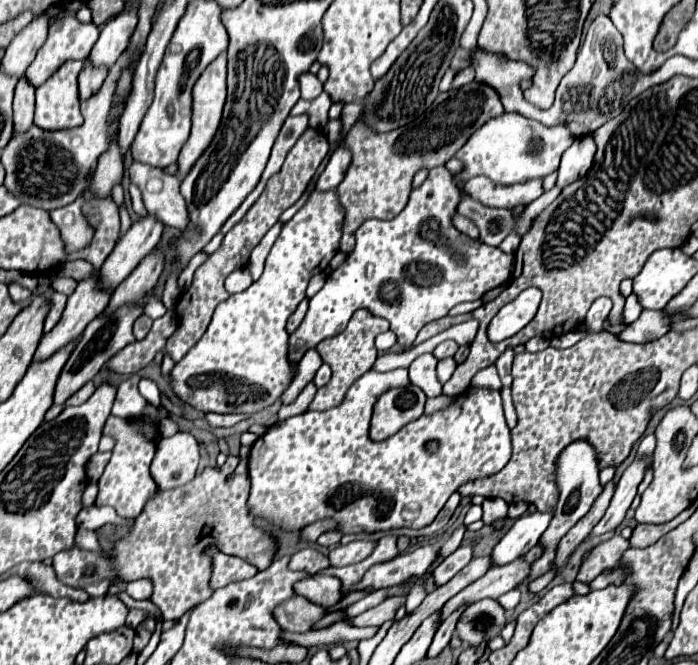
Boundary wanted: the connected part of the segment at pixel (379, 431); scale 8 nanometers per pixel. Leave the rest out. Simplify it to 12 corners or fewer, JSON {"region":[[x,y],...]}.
{"region":[[417,385],[389,389],[375,403],[369,437],[395,435],[423,415]]}

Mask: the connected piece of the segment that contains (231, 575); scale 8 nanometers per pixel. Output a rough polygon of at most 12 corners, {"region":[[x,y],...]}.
{"region":[[209,546],[211,589],[247,579],[257,567]]}

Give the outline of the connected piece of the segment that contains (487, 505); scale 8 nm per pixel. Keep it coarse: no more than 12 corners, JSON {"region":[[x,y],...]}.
{"region":[[503,499],[483,501],[483,523],[493,525],[507,517],[509,505]]}

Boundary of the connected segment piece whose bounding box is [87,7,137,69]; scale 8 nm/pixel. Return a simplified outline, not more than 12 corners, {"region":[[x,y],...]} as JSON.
{"region":[[135,7],[101,27],[87,61],[111,69],[135,29]]}

